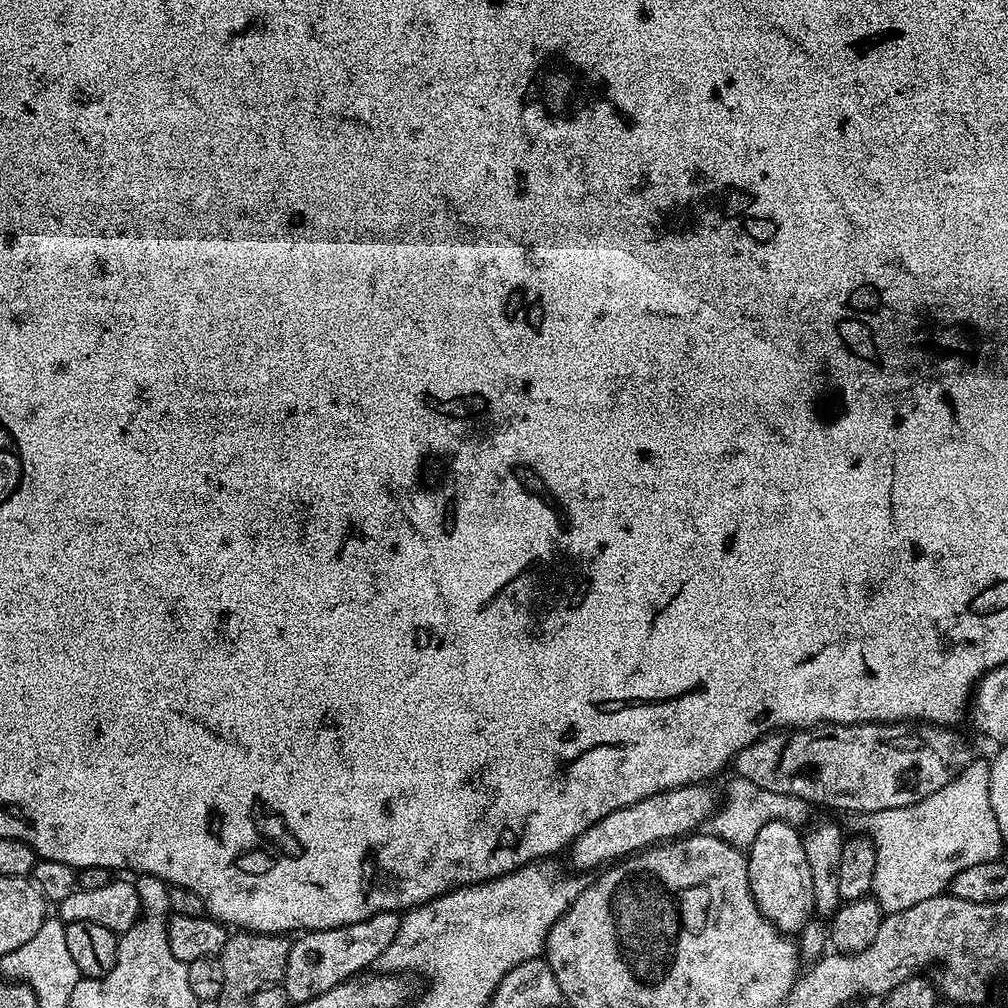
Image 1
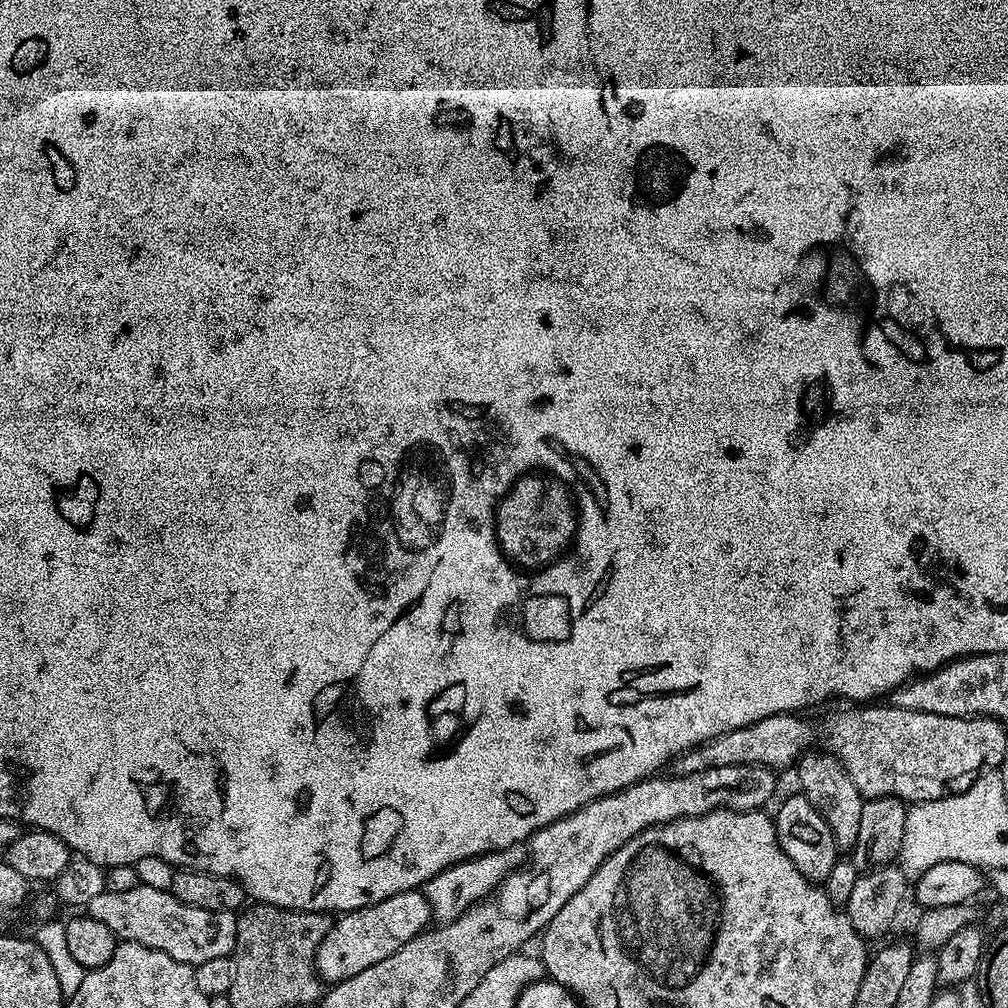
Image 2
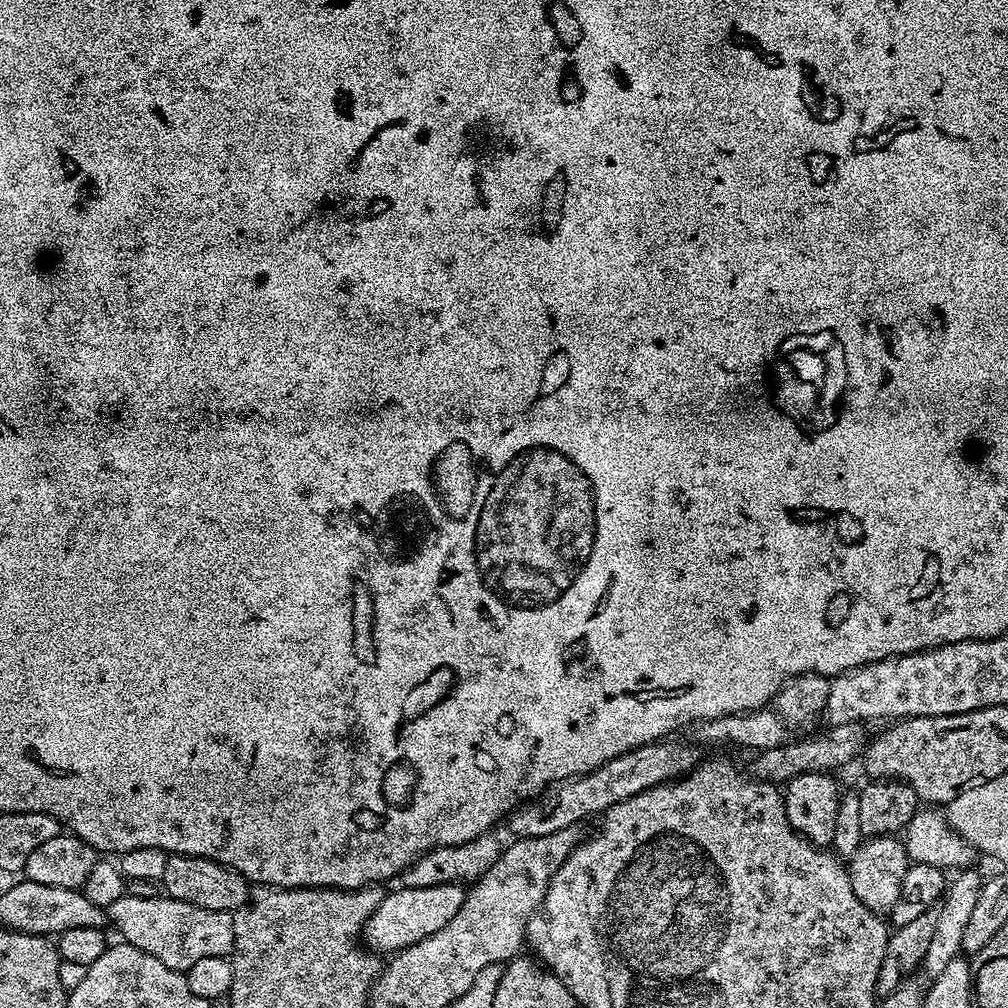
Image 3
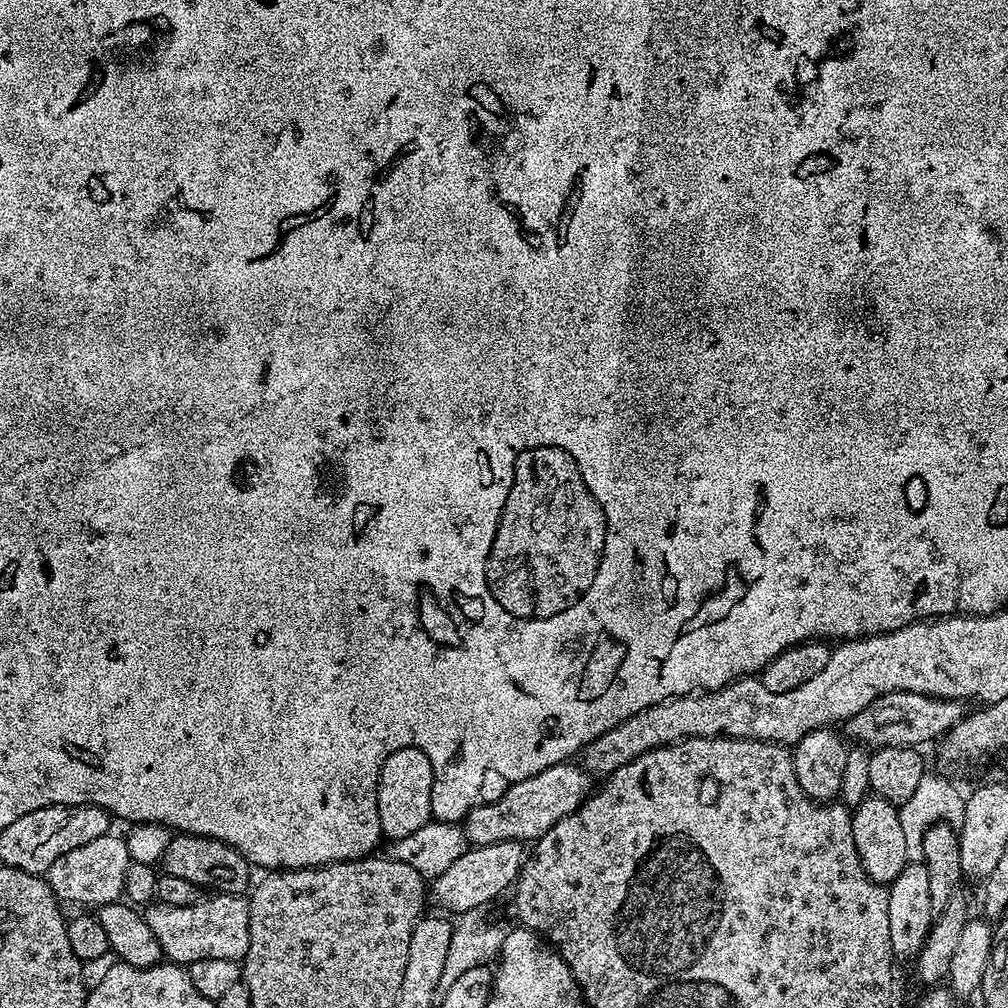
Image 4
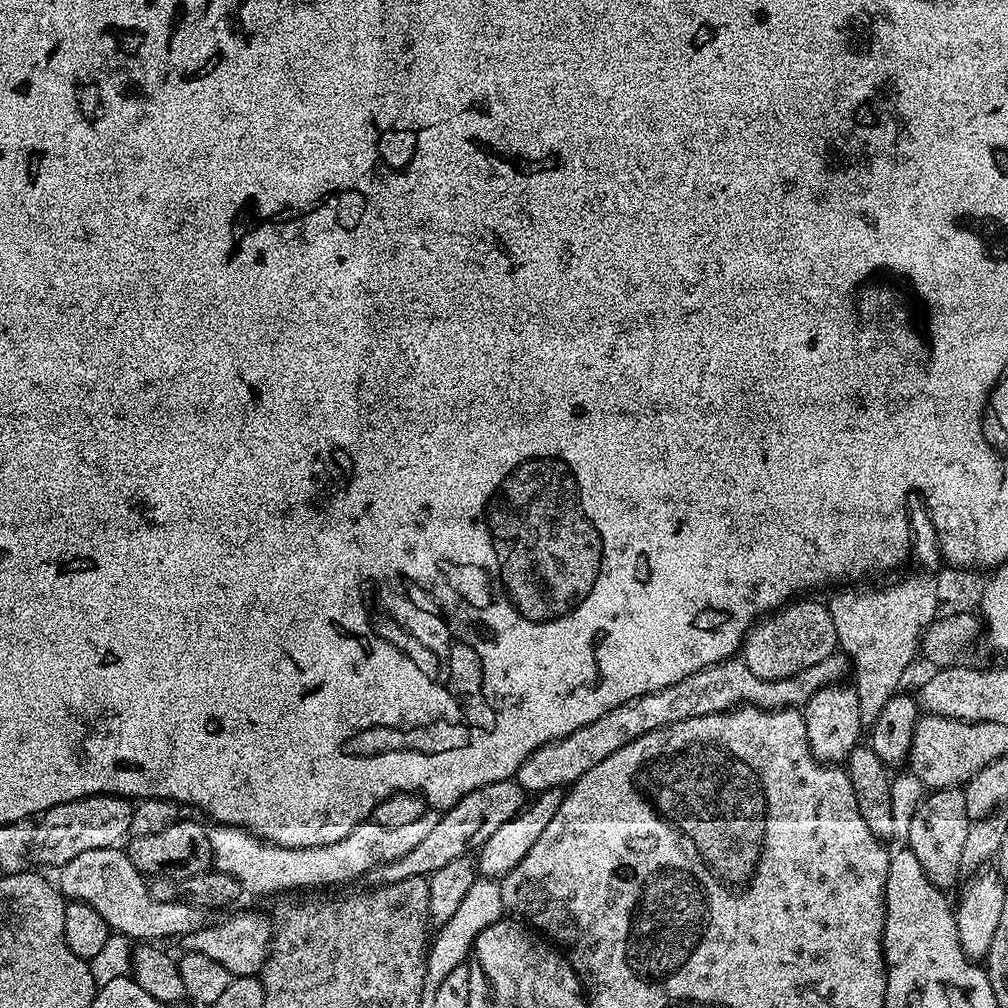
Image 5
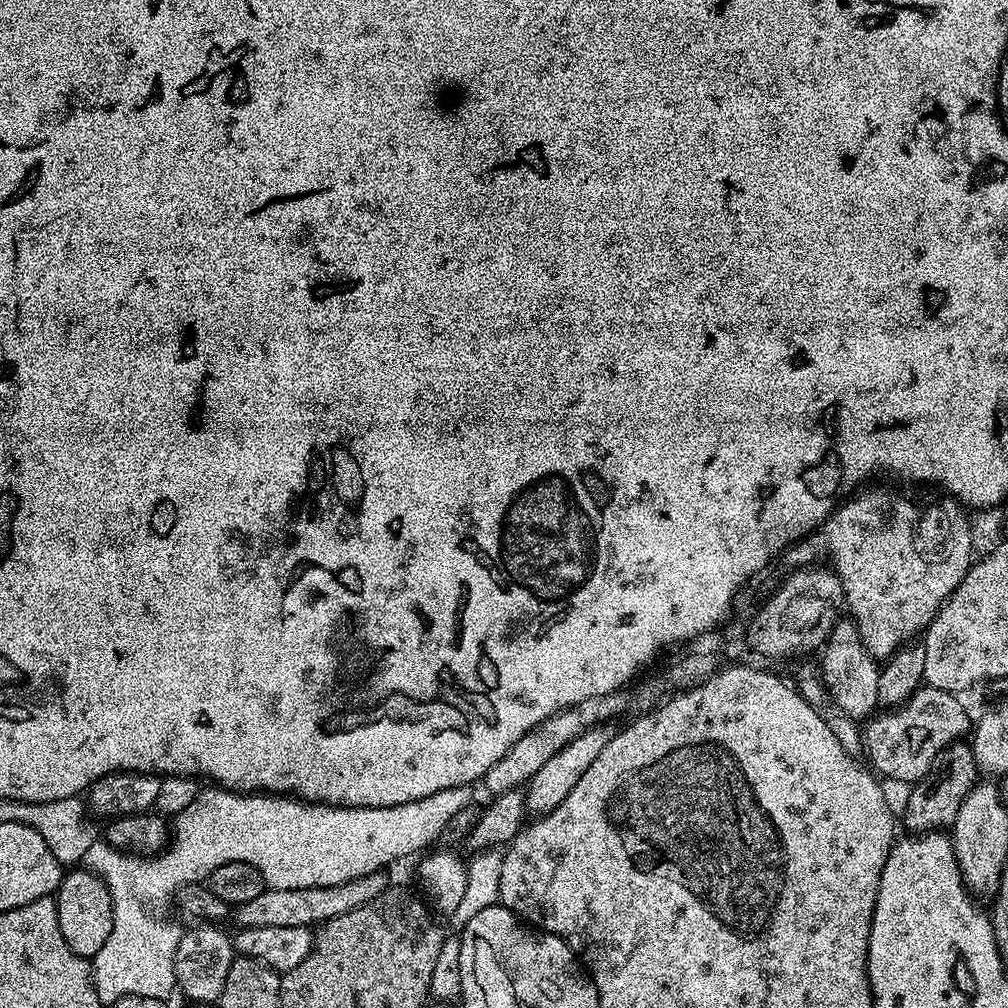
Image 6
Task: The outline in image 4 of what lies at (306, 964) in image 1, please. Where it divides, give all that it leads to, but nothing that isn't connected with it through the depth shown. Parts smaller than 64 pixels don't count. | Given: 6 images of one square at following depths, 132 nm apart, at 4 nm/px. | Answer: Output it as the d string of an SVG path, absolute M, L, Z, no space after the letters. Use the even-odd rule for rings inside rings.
M511 840L510 842L498 842L490 846L482 846L481 848L472 846L467 852L464 852L454 863L446 870L442 870L442 874L435 877L430 884L430 896L433 896L438 903L449 913L452 912L468 912L464 914L472 914L475 908L480 908L483 904L491 902L495 896L500 896L504 891L511 889L516 883L516 877L520 875L520 869L524 867L526 859L525 845L519 840Z

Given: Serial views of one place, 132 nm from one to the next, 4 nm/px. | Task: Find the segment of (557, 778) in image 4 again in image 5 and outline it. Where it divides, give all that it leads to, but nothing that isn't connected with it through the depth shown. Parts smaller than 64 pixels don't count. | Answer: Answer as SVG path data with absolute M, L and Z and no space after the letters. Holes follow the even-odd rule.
M515 779L482 786L470 794L466 794L466 798L462 798L454 806L443 809L438 818L438 826L434 826L433 832L426 834L426 838L422 838L422 842L418 842L418 846L414 846L414 850L410 850L410 854L402 854L402 858L398 858L394 862L386 862L382 866L370 870L366 877L367 883L379 886L393 884L415 876L427 878L434 870L442 870L442 866L454 862L454 858L462 858L483 848L485 842L490 838L490 834L495 834L503 824L510 822L510 818L518 816L525 806L525 788L521 784L517 784Z

